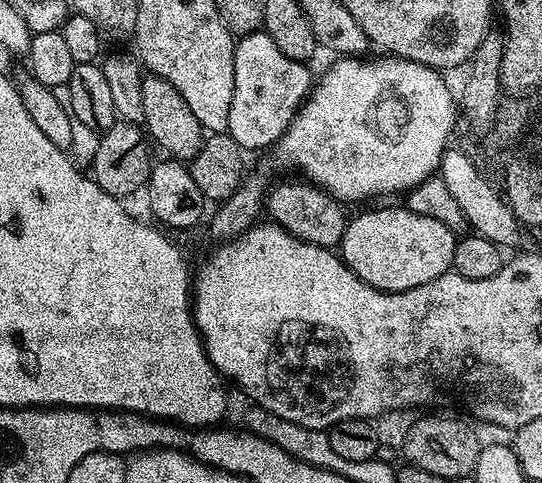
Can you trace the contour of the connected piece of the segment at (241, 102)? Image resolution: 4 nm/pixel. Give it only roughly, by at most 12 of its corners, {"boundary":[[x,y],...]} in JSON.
{"boundary":[[264,30],[240,36],[227,133],[272,148],[315,86]]}

